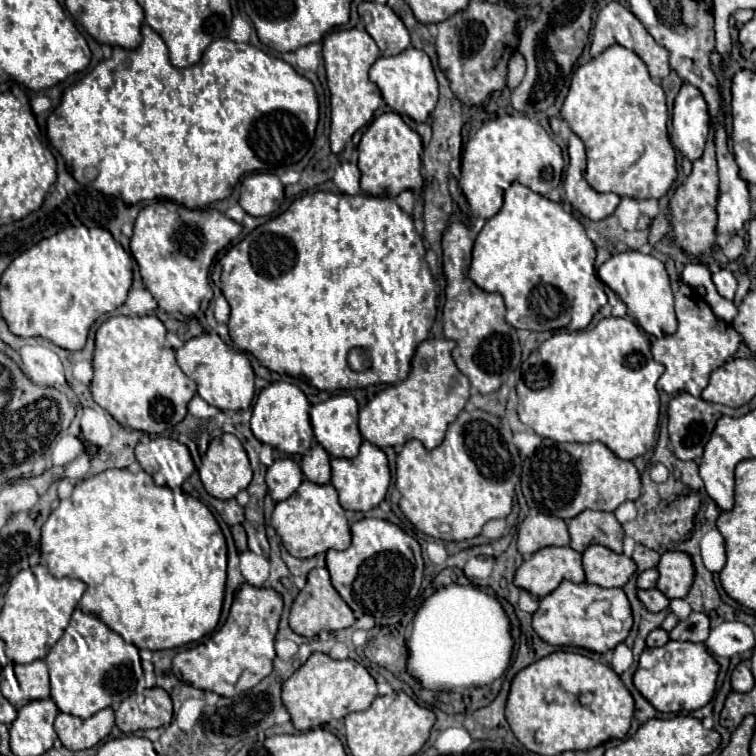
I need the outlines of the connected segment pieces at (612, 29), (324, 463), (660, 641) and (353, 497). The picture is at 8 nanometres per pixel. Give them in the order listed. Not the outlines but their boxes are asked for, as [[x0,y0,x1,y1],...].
[[590,2,670,82],[302,444,330,484],[646,628,670,646],[332,440,390,512]]

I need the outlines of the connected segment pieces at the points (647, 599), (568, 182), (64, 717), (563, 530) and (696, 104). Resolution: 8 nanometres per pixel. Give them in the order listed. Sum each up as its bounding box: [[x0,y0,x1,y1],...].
[[638,590,670,612],[564,132,620,220],[54,708,114,750],[518,514,570,560],[672,84,710,160]]

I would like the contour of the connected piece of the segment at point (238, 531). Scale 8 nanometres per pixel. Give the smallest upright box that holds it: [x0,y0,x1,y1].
[231,524,247,552]

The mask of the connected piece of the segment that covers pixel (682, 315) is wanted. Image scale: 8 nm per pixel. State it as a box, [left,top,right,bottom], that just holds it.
[652,280,740,396]

